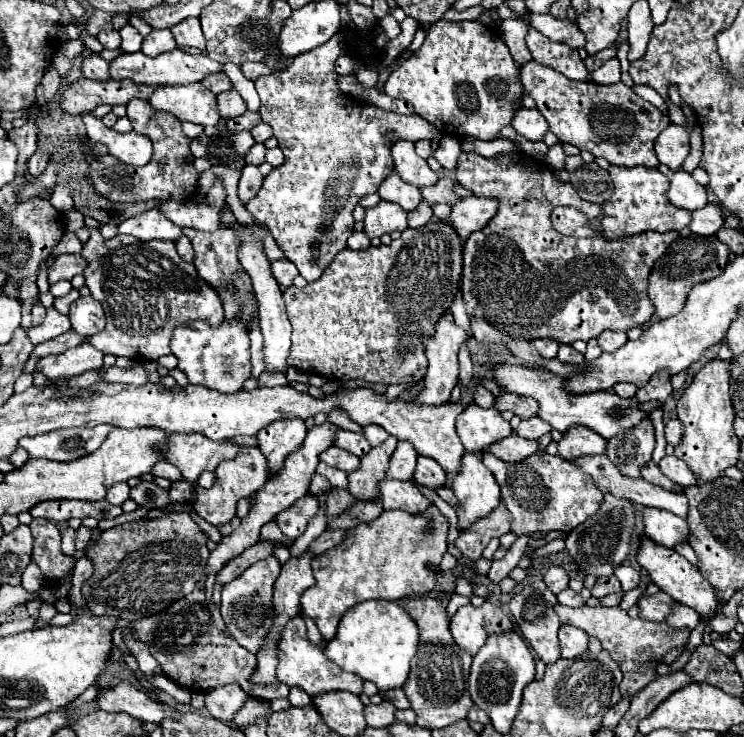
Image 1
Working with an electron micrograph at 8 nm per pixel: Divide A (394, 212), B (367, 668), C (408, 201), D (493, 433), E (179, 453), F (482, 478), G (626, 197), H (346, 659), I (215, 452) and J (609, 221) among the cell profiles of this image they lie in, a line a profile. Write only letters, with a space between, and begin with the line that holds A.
A
B H
C
D
E I
F
G J

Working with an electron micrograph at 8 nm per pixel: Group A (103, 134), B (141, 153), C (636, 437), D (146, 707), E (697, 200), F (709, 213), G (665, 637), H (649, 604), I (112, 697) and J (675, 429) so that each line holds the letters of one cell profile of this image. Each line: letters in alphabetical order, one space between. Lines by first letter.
A B
C
D I
E
F
G
H
J

